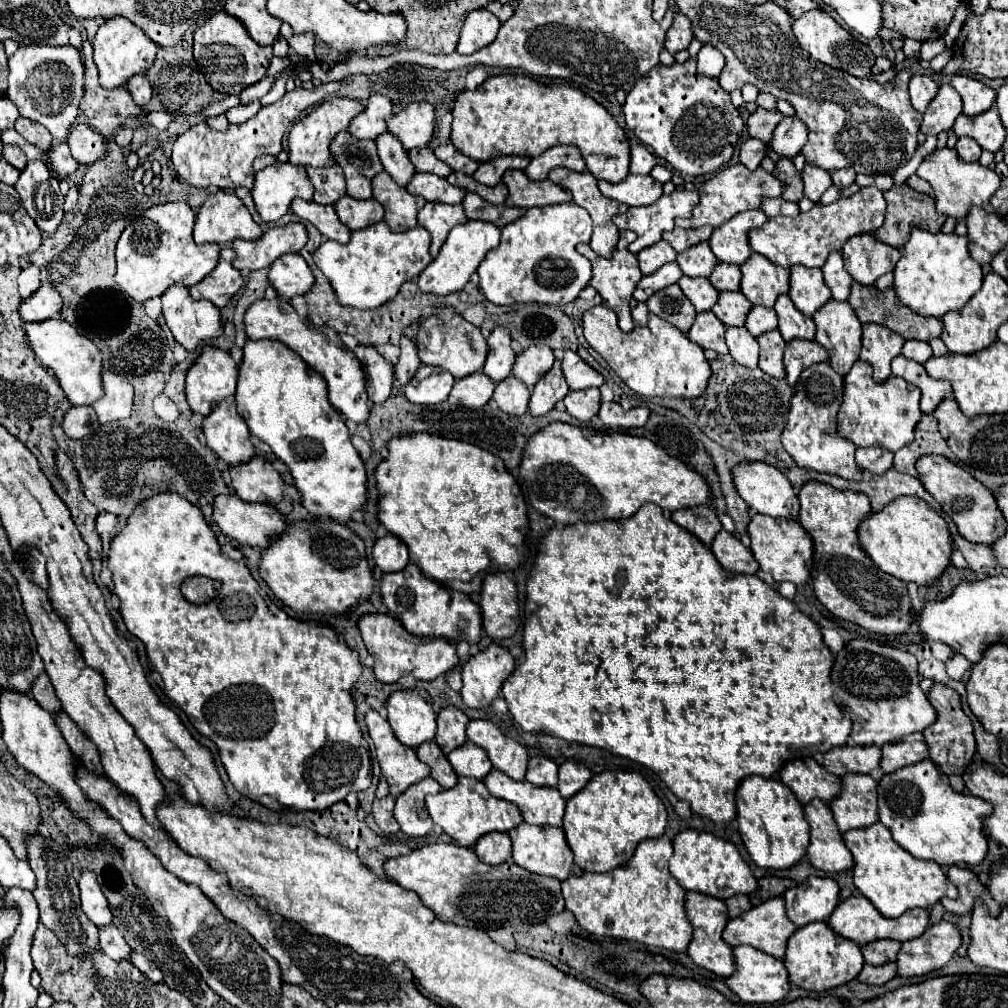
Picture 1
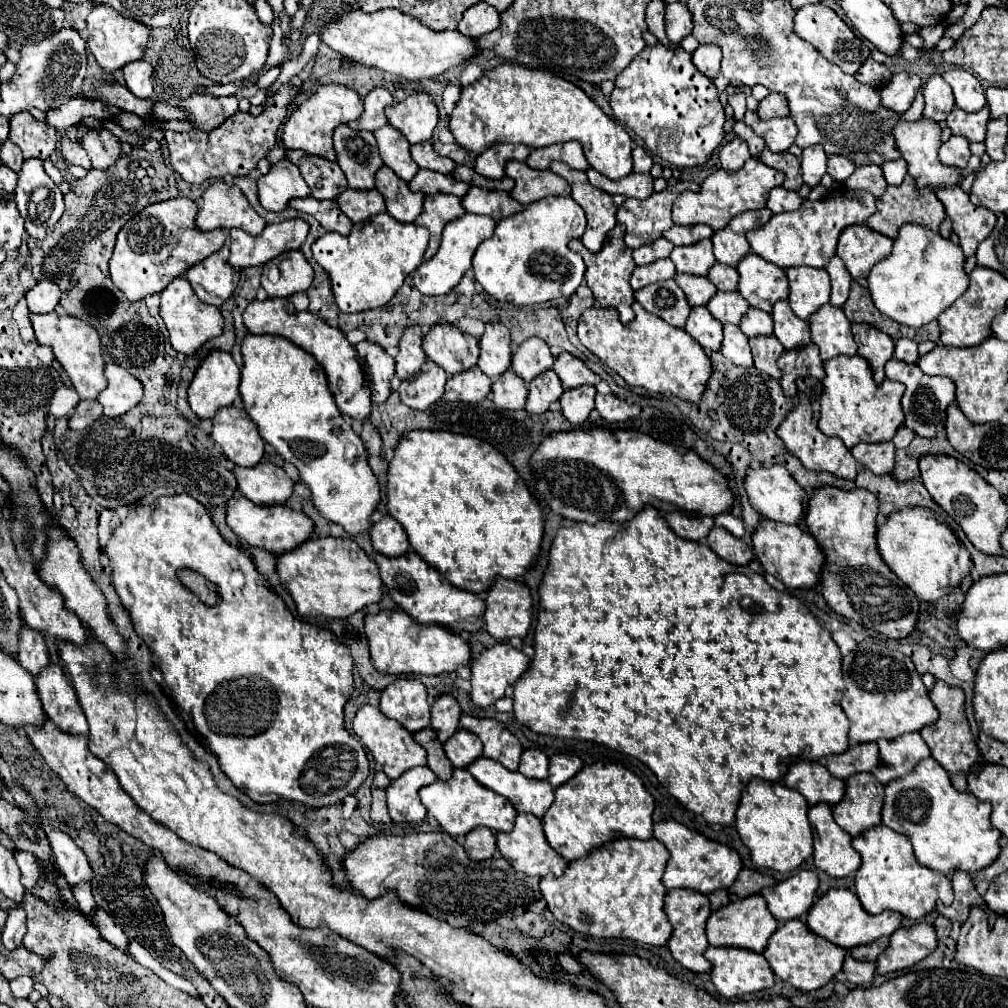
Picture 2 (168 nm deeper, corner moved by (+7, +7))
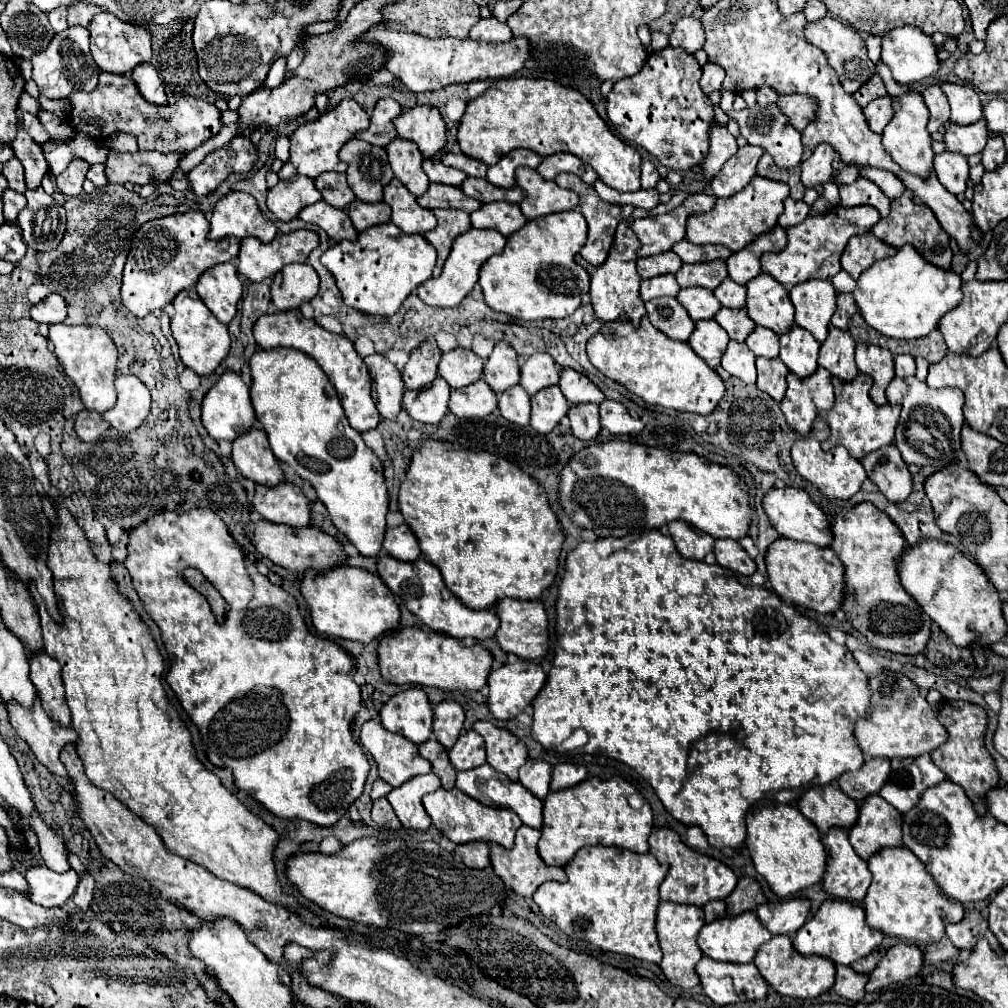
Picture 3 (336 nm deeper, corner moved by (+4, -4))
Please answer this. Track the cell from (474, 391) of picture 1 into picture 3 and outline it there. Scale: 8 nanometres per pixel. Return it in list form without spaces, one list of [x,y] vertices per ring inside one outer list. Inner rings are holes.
[[[480,379],[468,387],[454,389],[450,393],[448,409],[462,419],[486,417],[496,409],[496,393],[488,387],[484,379]]]

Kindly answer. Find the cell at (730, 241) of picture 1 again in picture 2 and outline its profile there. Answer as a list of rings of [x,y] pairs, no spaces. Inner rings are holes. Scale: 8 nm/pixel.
[[[769,208],[743,212],[735,216],[735,220],[731,220],[727,228],[723,228],[721,232],[715,232],[711,240],[713,240],[713,252],[715,252],[717,262],[727,264],[727,266],[737,266],[739,260],[747,256],[751,250],[745,234],[749,230],[757,230],[765,226],[771,220],[771,216],[773,212]]]

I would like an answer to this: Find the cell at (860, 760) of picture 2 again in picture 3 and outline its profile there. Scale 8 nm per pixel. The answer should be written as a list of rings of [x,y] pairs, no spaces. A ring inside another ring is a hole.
[[[876,757],[866,761],[858,771],[848,771],[838,777],[838,787],[856,801],[862,801],[866,795],[878,793],[890,775],[890,761]]]

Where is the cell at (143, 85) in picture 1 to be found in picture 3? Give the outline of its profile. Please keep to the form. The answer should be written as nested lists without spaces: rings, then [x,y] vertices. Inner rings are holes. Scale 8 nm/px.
[[[142,63],[142,65],[134,67],[130,77],[132,77],[132,81],[136,83],[140,95],[146,101],[150,101],[154,105],[166,105],[168,103],[168,95],[164,91],[164,83],[162,83],[162,79],[158,77],[156,69],[150,63]]]

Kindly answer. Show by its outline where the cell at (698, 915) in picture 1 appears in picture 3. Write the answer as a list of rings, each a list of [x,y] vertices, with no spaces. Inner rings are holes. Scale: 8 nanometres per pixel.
[[[662,901],[658,905],[658,919],[656,919],[656,933],[660,939],[660,947],[662,947],[662,961],[660,967],[664,971],[664,975],[668,977],[668,981],[672,985],[678,985],[682,989],[690,989],[700,985],[700,977],[696,973],[696,963],[702,959],[702,951],[696,943],[700,929],[704,927],[704,911],[702,907],[696,905],[678,905],[678,903],[670,903],[670,901]]]

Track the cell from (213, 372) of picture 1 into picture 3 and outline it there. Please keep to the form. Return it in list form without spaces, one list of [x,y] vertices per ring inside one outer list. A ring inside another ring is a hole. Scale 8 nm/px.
[[[224,371],[220,375],[220,379],[210,387],[210,391],[202,399],[202,423],[204,423],[206,431],[216,441],[220,441],[220,439],[232,441],[234,435],[252,427],[254,419],[256,419],[256,415],[254,415],[254,409],[252,409],[252,403],[250,403],[248,385],[240,379],[238,373]]]

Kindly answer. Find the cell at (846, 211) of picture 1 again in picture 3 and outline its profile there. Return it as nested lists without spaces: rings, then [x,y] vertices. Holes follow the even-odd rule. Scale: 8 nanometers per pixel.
[[[860,205],[854,209],[832,207],[832,211],[824,215],[808,215],[802,223],[786,227],[788,243],[780,253],[762,255],[762,271],[770,273],[784,287],[794,287],[798,283],[810,279],[826,279],[830,281],[840,271],[840,255],[854,235],[868,233],[880,221],[880,213],[874,207]],[[834,257],[834,259],[832,259]]]

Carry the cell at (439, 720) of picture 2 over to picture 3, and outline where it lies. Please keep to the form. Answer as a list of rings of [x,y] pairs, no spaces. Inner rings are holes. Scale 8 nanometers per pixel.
[[[442,701],[434,709],[434,735],[446,747],[452,749],[464,727],[464,711],[456,701]]]

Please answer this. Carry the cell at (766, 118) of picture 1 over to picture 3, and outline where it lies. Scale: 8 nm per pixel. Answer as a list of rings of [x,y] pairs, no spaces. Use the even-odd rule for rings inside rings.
[[[782,95],[778,99],[778,107],[798,131],[802,131],[806,123],[814,119],[814,99],[806,99],[806,95]]]

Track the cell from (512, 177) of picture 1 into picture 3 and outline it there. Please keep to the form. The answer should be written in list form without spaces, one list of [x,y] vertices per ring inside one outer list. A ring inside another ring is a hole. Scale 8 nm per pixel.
[[[518,167],[516,185],[526,191],[526,197],[520,203],[526,219],[536,219],[578,207],[578,195],[574,191],[562,189],[554,181],[542,179],[530,167]]]

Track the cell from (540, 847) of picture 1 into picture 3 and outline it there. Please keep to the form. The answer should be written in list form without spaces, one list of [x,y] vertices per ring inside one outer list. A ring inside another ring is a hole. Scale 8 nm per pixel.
[[[522,825],[518,831],[516,831],[516,843],[512,849],[506,851],[506,847],[500,847],[498,843],[490,845],[490,859],[492,859],[492,865],[494,865],[494,873],[498,877],[502,877],[508,887],[512,887],[520,897],[532,897],[532,893],[546,881],[566,881],[566,873],[562,867],[552,867],[552,865],[546,865],[542,863],[542,857],[538,855],[538,843],[540,839],[540,831],[538,829],[532,829],[532,827],[526,827]]]

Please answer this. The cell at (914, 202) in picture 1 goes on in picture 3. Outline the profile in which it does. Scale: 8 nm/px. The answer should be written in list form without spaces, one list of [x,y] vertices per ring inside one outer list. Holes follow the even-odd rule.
[[[908,189],[904,191],[902,197],[892,201],[890,215],[886,219],[880,219],[872,227],[872,233],[880,241],[884,241],[884,243],[888,243],[888,245],[892,245],[896,249],[900,249],[902,245],[910,243],[910,245],[914,245],[926,257],[926,261],[930,261],[930,263],[934,263],[934,265],[938,265],[942,269],[950,269],[950,261],[952,261],[950,237],[946,235],[946,231],[942,231],[942,225],[938,223],[936,215],[930,211],[930,207],[926,207],[922,203],[914,203],[914,195]]]

